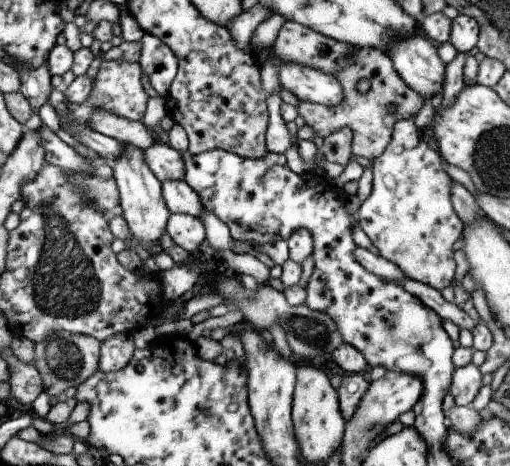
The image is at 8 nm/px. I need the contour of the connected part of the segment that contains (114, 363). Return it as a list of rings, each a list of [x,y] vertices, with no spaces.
[[[116,334],[112,339],[101,343],[98,371],[118,372],[126,368],[126,364],[132,360],[135,345],[132,335]]]

